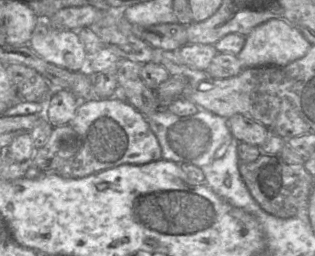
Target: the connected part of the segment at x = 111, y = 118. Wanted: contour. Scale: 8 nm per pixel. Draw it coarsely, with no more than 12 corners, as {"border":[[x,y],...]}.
{"border":[[122,96],[80,101],[82,141],[55,171],[83,178],[162,158],[146,118]]}

